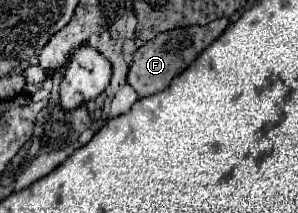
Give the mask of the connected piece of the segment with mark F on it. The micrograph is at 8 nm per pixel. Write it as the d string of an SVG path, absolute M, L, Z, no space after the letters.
M219 18L215 22L209 22L205 26L189 26L189 28L175 28L169 32L159 34L157 38L145 42L141 48L135 50L133 62L127 74L129 86L141 96L153 96L161 90L165 90L175 76L179 76L185 68L191 66L191 62L213 42L223 34L223 30L229 26L227 18Z

